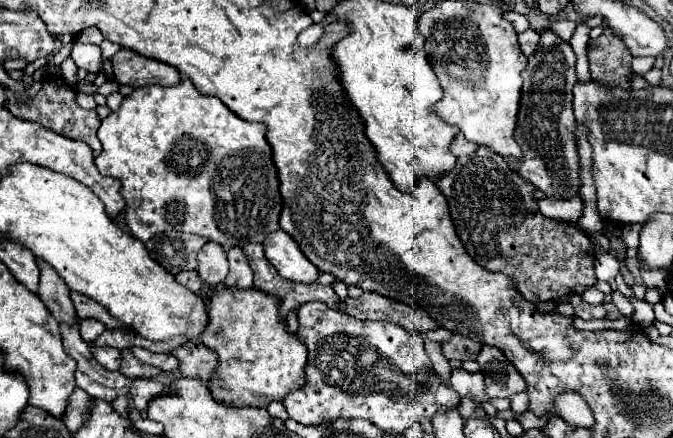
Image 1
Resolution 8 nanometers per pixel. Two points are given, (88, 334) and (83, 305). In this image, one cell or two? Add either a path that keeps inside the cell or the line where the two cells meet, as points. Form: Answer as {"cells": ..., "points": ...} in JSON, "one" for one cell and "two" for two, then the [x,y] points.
{"cells":"two","points":[[80,319],[95,318],[95,320],[100,320],[101,322],[103,322],[103,324],[107,326],[107,329]]}

